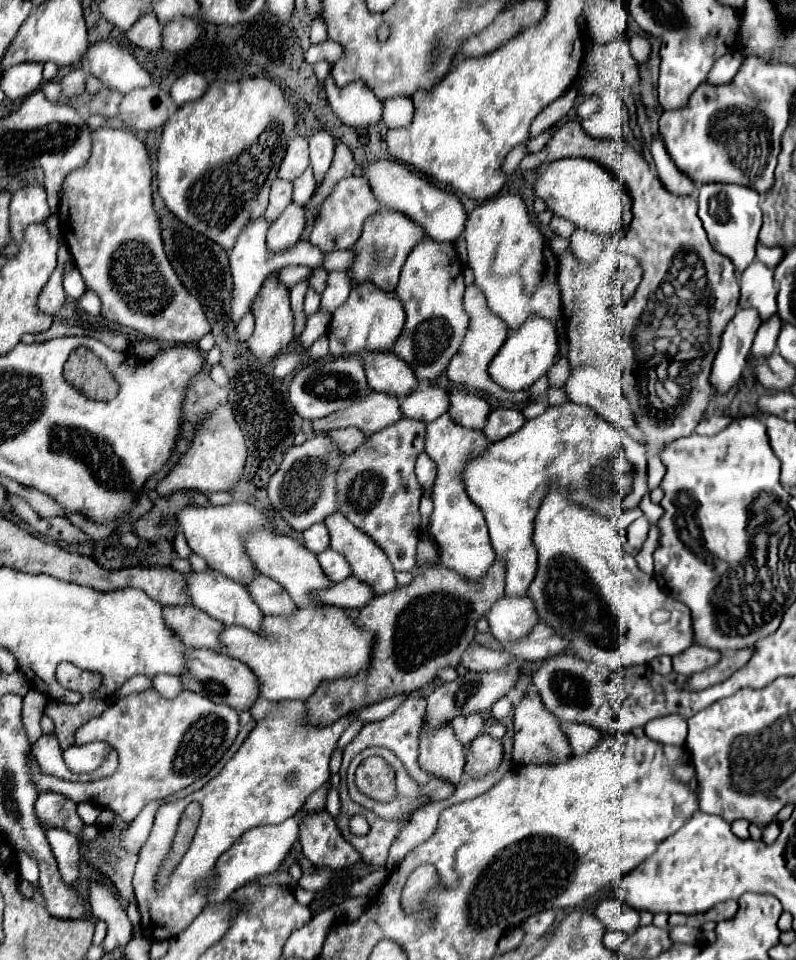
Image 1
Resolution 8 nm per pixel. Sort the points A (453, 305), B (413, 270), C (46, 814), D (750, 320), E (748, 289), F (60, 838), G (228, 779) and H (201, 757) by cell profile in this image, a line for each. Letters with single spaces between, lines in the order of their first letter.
A B
C
D
E
F
G
H

